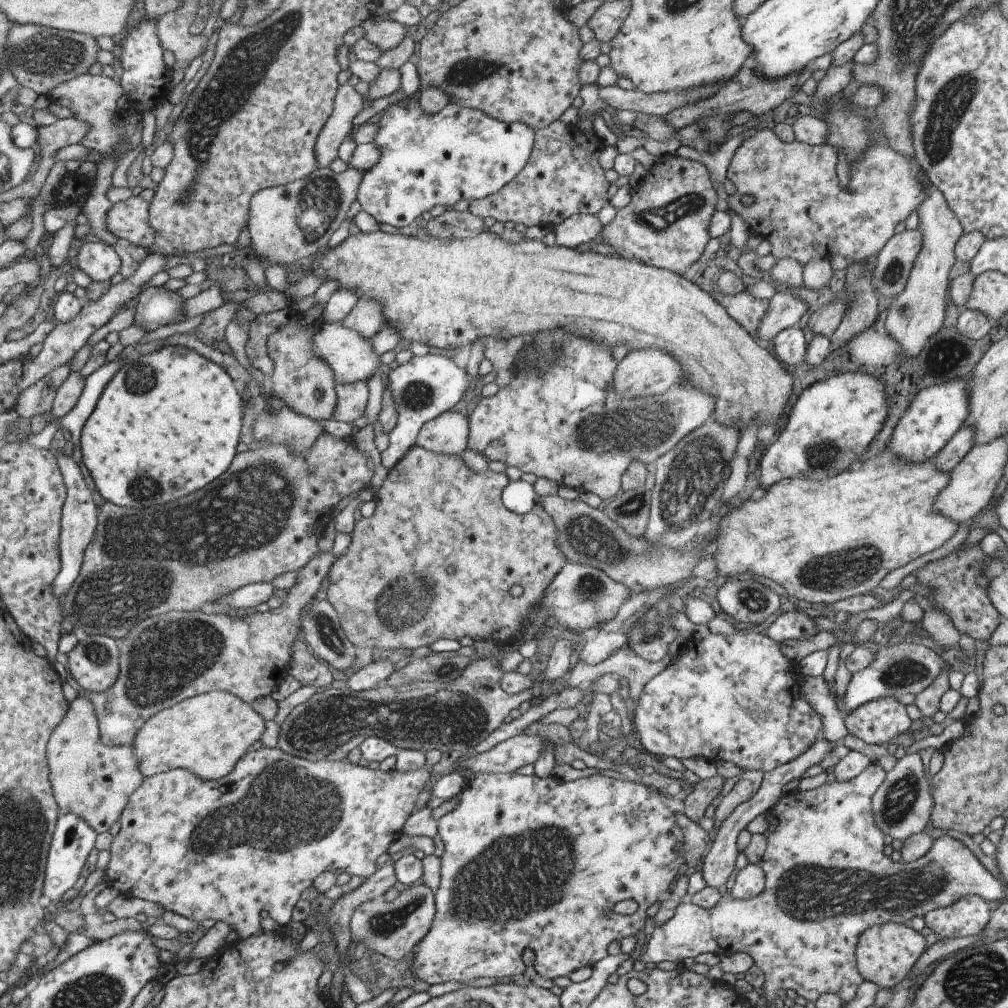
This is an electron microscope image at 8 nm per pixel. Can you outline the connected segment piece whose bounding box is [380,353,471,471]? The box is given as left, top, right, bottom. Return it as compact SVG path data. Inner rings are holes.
M427 353L423 356L413 356L405 364L391 369L385 384L396 412L396 421L388 432L388 445L380 452L380 460L383 468L391 471L395 463L414 446L423 423L453 408L471 385L471 379L465 370L460 369L451 359L441 354L436 356Z

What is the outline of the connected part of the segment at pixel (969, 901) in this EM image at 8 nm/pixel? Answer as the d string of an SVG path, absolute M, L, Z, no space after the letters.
M965 895L950 905L924 914L925 927L939 938L977 935L990 917L987 901L977 895Z

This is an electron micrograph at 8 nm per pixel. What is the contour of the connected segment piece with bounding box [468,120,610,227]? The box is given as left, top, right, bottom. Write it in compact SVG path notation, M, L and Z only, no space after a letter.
M558 120L553 121L543 128L535 130L534 145L525 166L505 186L493 194L468 201L468 210L482 219L490 216L499 222L504 223L511 220L513 224L523 224L525 227L558 225L571 215L596 216L603 205L607 204L607 187L610 185L603 177L603 170L597 163L597 156L602 148L604 145L595 133L582 133L573 126L564 126Z

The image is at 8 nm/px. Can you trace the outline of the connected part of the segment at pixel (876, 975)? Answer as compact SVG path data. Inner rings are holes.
M881 923L866 928L860 935L854 950L854 959L857 972L863 980L876 984L878 988L892 988L898 982L906 978L918 956L924 951L925 939L919 931L899 923Z

